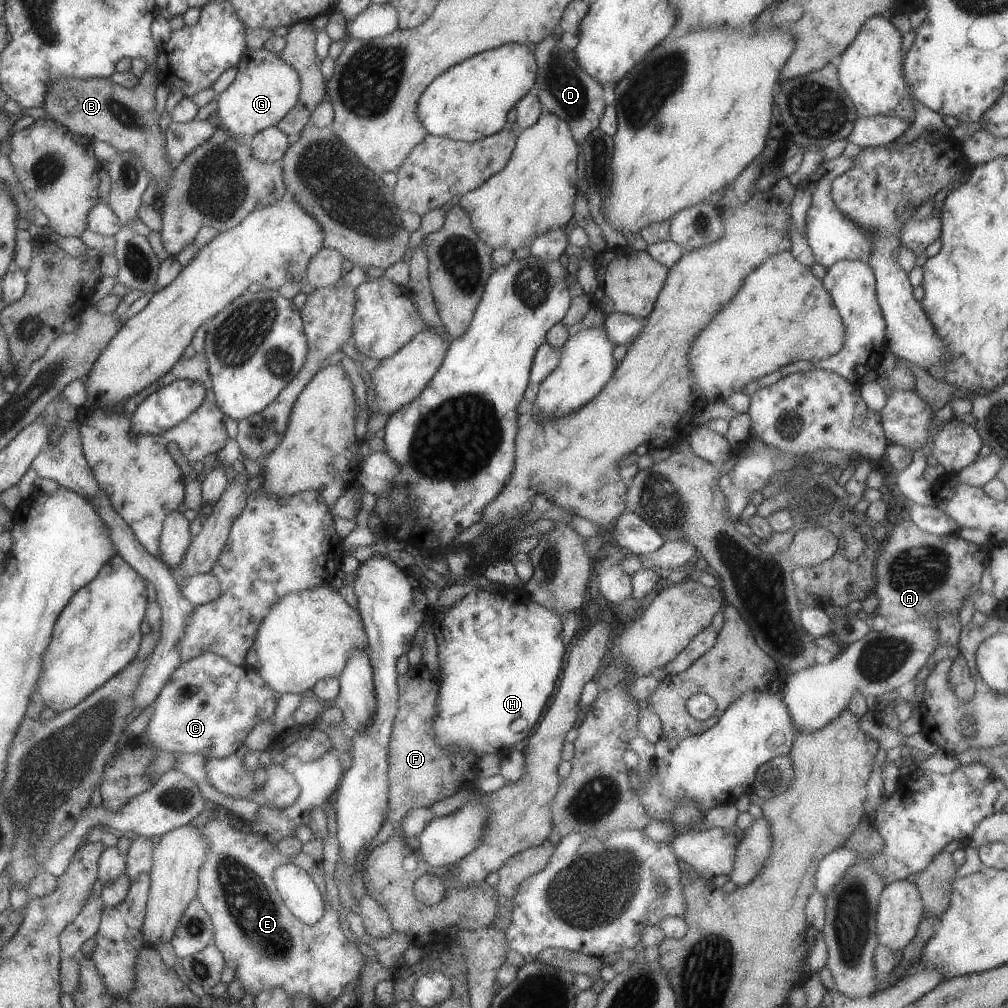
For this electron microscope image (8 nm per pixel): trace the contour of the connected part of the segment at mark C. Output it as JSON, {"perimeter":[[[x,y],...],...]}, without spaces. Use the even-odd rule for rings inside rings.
{"perimeter":[[[205,652],[183,662],[158,693],[154,713],[142,736],[145,740],[144,745],[170,754],[199,754],[208,761],[228,758],[237,753],[236,750],[245,742],[249,730],[264,719],[274,718],[277,706],[274,691],[255,667],[247,664],[238,666],[215,652]]]}

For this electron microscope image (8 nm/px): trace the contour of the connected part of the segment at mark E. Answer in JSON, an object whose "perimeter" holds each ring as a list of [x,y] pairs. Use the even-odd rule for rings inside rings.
{"perimeter":[[[213,803],[210,808],[208,820],[198,825],[197,831],[207,841],[205,859],[199,872],[197,899],[210,915],[214,944],[222,952],[225,966],[234,970],[235,978],[240,980],[245,992],[255,996],[260,991],[280,987],[291,997],[297,994],[306,995],[316,1003],[330,1007],[340,996],[353,989],[358,983],[365,956],[357,949],[358,943],[344,935],[340,928],[340,916],[326,899],[328,888],[324,882],[321,864],[304,851],[290,858],[283,855],[278,848],[264,840],[264,837],[255,835],[249,823],[241,816],[216,803]],[[288,862],[294,863],[311,874],[316,886],[326,899],[324,916],[315,925],[306,924],[296,918],[289,911],[277,889],[273,877],[274,867]]]}

